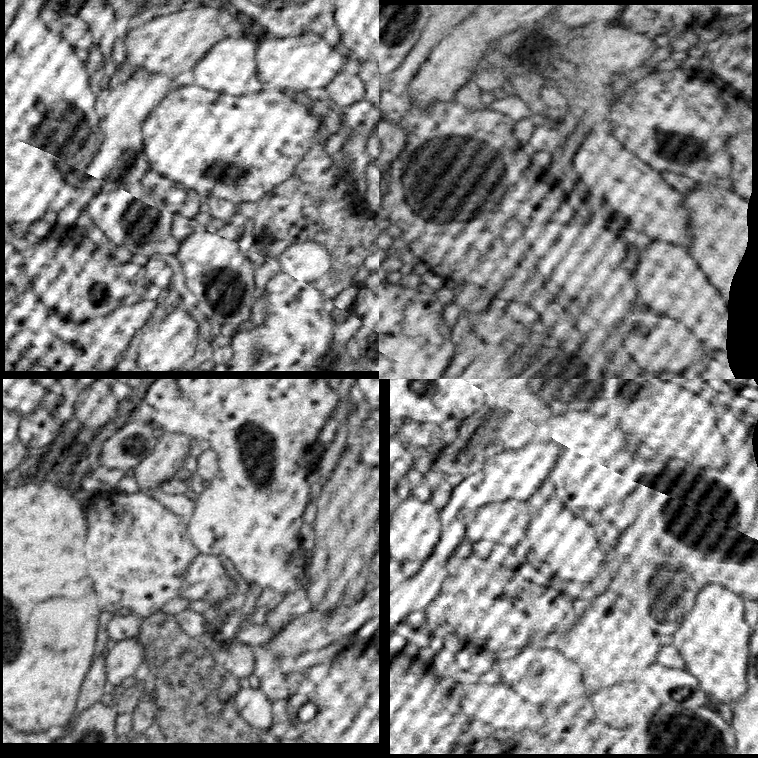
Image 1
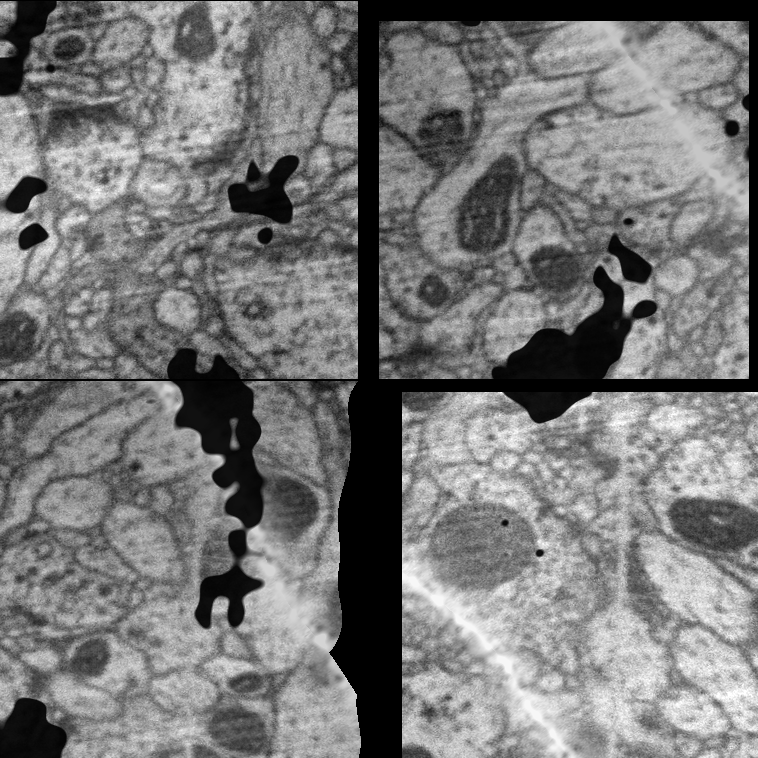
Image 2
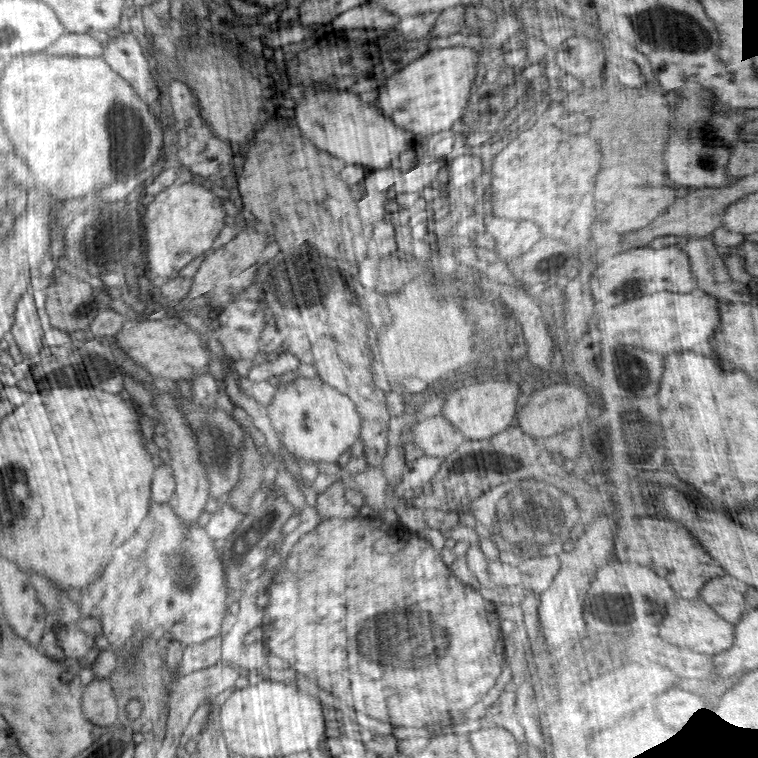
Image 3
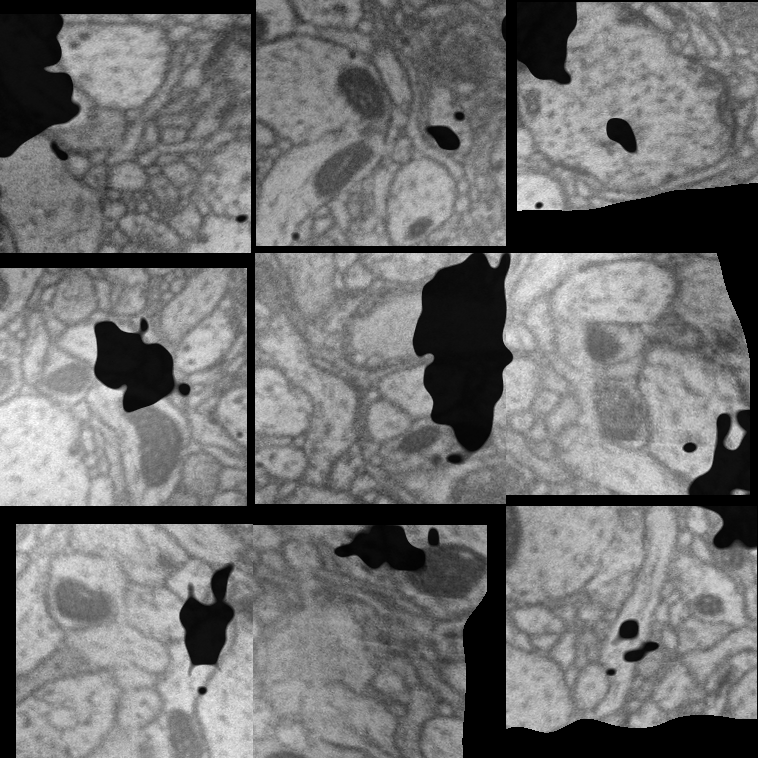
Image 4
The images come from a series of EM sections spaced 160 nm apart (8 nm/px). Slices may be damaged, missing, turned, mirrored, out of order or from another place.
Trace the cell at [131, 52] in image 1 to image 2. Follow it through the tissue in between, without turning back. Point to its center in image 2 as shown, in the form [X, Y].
[585, 46]

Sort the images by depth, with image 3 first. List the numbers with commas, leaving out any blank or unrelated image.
3, 4, 2, 1

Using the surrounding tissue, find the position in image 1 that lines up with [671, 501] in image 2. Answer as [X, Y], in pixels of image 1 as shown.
[646, 130]

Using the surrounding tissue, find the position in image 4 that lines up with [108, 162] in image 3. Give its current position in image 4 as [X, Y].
[363, 132]

